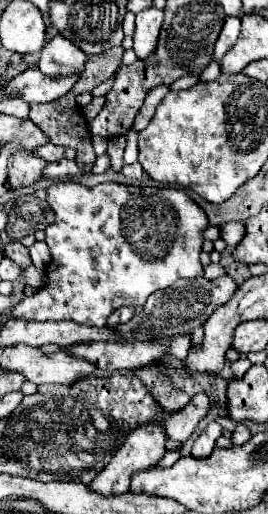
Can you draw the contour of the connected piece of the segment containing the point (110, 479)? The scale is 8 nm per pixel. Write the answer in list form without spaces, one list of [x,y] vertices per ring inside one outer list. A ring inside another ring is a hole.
[[[143,425],[141,429],[135,429],[127,435],[127,441],[123,443],[123,447],[115,453],[115,457],[109,461],[109,465],[89,483],[89,487],[99,493],[99,495],[123,495],[129,491],[129,479],[131,473],[139,471],[139,469],[147,469],[147,467],[155,467],[159,463],[159,459],[165,455],[165,433],[157,429],[157,425]]]

